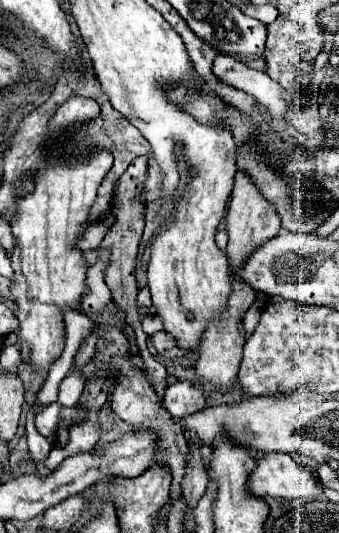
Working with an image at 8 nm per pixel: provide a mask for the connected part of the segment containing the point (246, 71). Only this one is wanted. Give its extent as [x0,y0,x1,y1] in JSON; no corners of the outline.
[212,54,290,120]

